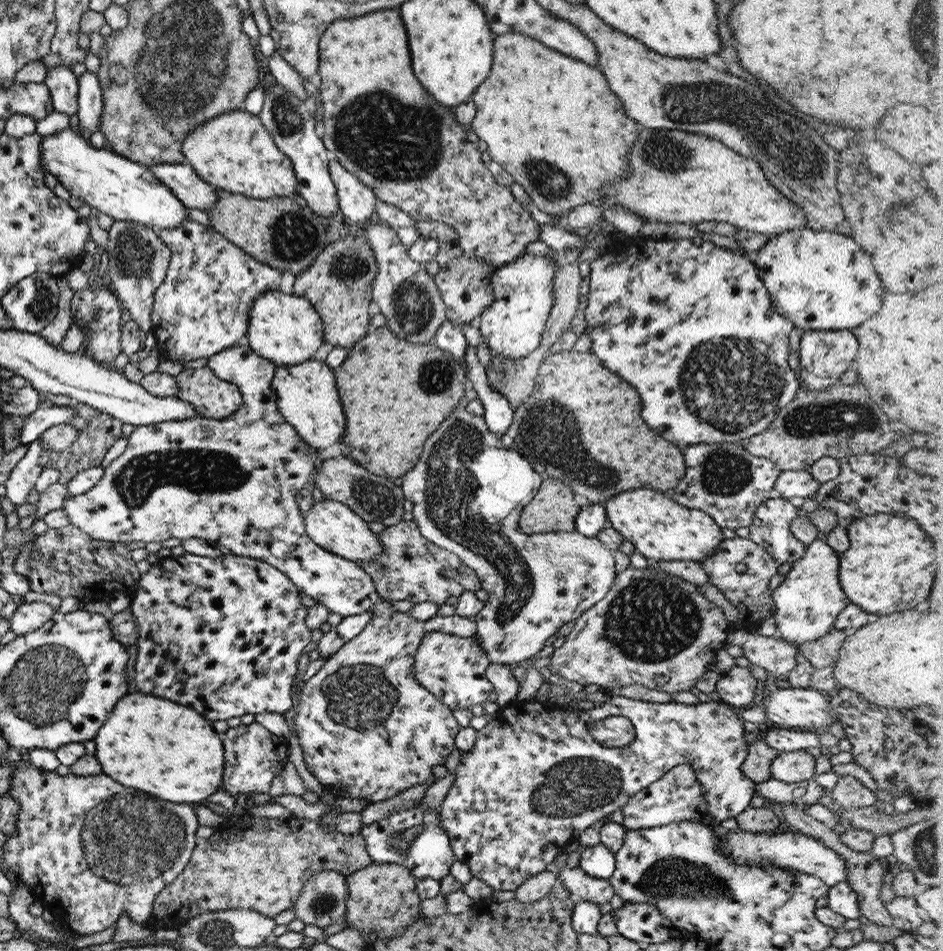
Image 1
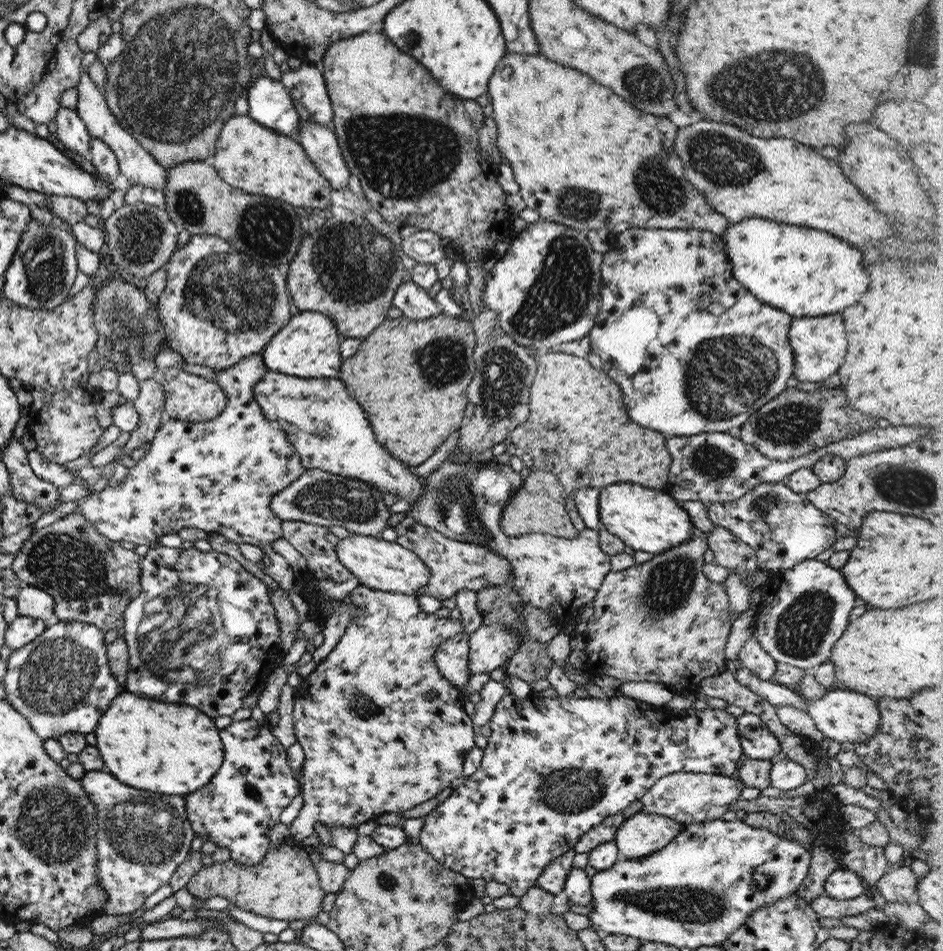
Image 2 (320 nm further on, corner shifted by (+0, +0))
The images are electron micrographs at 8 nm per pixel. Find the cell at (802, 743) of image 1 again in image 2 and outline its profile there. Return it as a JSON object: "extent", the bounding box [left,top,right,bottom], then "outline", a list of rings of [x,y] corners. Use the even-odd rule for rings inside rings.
{"extent":[735,713,781,760],"outline":[[[743,713],[735,717],[737,739],[741,751],[755,760],[774,760],[781,751],[779,743],[758,716]]]}

